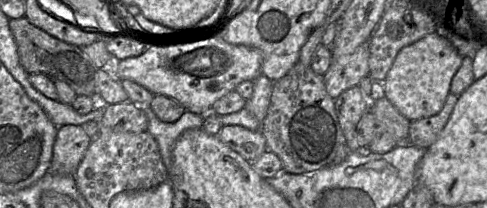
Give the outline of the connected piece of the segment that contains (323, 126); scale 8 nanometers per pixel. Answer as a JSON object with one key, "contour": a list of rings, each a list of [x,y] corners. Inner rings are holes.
{"contour":[[[299,62],[285,76],[274,82],[270,104],[260,131],[266,138],[267,149],[280,158],[283,171],[291,174],[311,173],[330,165],[339,146],[345,144],[335,111],[335,99],[327,93],[324,76]]]}

